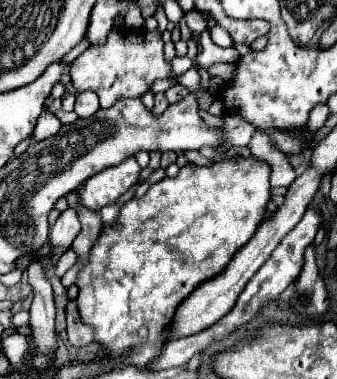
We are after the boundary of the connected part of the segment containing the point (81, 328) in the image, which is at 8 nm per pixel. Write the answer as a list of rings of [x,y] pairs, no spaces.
[[[69,303],[65,309],[67,315],[67,335],[69,335],[69,343],[75,347],[83,347],[89,345],[93,341],[93,327],[87,327],[87,323],[83,323],[79,319],[79,309],[75,303]]]

